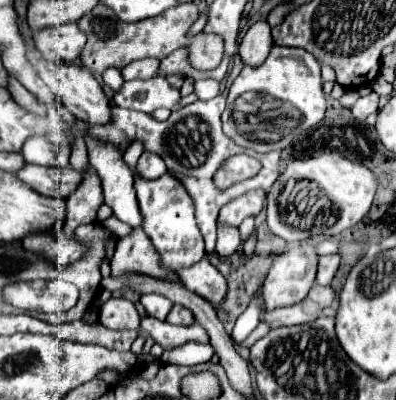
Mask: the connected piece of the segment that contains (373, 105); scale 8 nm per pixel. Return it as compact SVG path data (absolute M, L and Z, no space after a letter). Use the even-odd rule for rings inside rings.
M372 91L370 95L366 95L366 97L360 97L360 99L354 103L354 107L350 109L352 115L354 115L354 119L364 121L370 113L376 113L376 111L378 111L378 101L380 101L380 97L378 97L374 91Z

